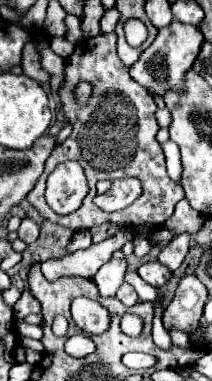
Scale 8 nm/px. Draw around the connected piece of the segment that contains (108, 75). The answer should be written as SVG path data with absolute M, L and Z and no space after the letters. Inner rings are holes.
M99 34L95 38L79 40L75 44L75 52L69 56L65 64L63 84L59 88L63 112L73 124L73 132L63 144L59 144L53 150L45 164L45 172L39 176L35 188L27 196L27 200L41 212L43 218L67 226L71 230L87 230L93 226L101 226L103 222L127 230L143 226L159 228L167 222L167 218L171 218L175 204L185 196L181 184L173 182L167 176L165 156L159 148L159 142L155 140L155 134L159 130L159 124L155 120L157 104L141 84L133 82L133 78L129 76L129 68L117 56L115 42L117 42L115 34ZM81 80L87 80L89 84L95 86L93 100L87 104L87 108L77 108L73 100L73 84ZM65 160L81 162L89 178L89 196L85 198L85 206L81 206L81 210L69 216L59 216L45 202L45 180L55 170L55 166ZM127 176L135 176L141 180L143 196L141 202L135 202L137 208L129 212L131 214L129 220L113 220L111 214L101 214L101 210L97 210L97 206L93 204L93 198L97 194L95 184L103 178L127 178Z

